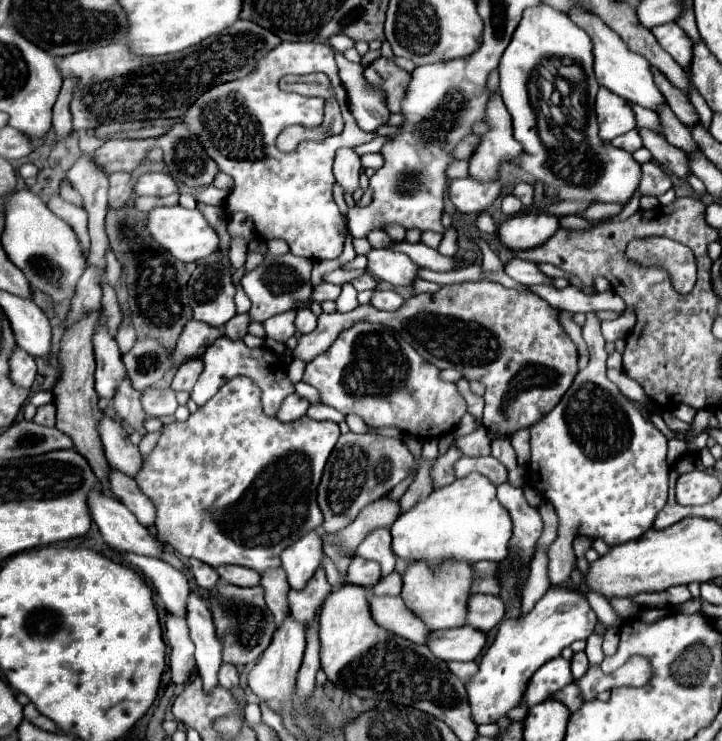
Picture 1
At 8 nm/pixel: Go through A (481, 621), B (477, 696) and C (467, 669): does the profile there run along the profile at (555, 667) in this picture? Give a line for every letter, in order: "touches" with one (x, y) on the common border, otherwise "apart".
A: apart
B: touches (529, 681)
C: apart

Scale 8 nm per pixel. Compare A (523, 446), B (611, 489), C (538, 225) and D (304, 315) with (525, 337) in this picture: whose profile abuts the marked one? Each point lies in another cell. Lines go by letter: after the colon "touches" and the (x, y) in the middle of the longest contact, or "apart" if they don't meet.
A: touches (518, 431)
B: touches (557, 402)
C: apart
D: touches (314, 329)

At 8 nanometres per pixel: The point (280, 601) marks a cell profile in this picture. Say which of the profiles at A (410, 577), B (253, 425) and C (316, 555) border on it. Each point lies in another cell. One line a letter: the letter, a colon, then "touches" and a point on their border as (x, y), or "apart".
A: apart
B: touches (270, 568)
C: touches (286, 577)

